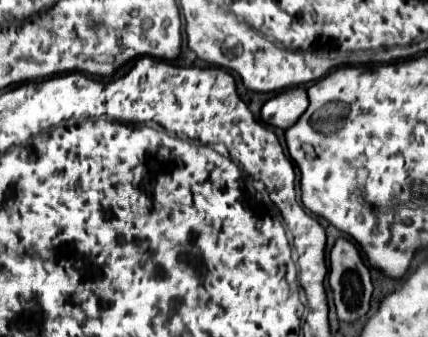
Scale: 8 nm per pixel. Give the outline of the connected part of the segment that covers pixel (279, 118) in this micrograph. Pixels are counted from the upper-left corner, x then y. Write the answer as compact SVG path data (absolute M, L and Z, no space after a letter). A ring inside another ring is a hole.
M293 88L267 100L261 108L261 118L269 126L287 130L301 118L305 110L307 110L307 92L303 88Z

